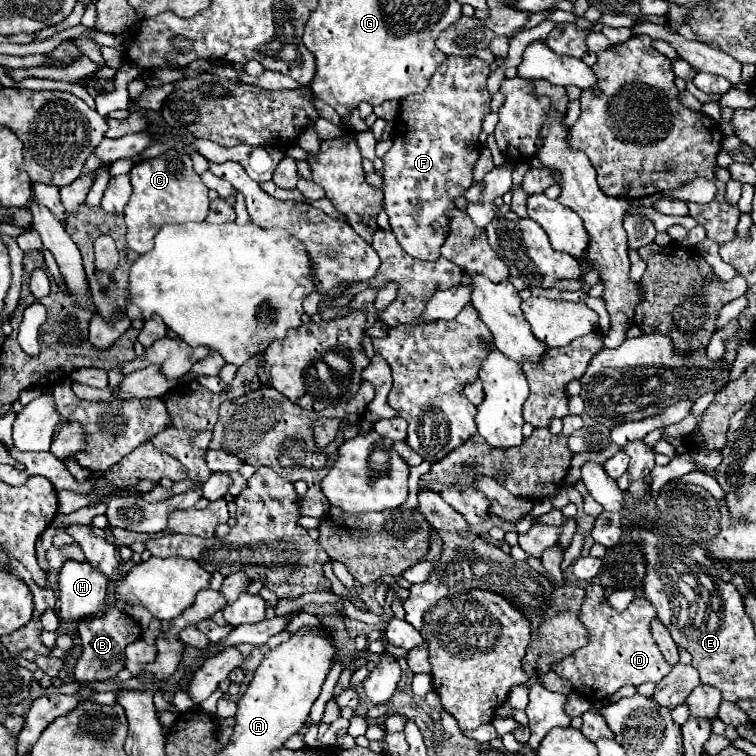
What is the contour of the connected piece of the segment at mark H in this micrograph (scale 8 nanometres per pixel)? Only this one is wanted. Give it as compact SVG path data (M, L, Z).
M66 561L60 569L60 619L80 621L98 613L106 597L108 579L88 561Z

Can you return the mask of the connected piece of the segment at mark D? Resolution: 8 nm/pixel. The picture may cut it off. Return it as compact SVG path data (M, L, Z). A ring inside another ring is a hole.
M590 583L586 587L586 599L578 609L580 623L588 629L588 645L576 649L572 655L550 665L550 669L568 679L574 691L580 691L592 701L604 701L624 685L640 685L646 681L658 683L670 671L670 665L662 657L656 641L650 635L650 621L656 617L652 605L644 597L634 597L624 611L616 611L606 595L604 587Z

